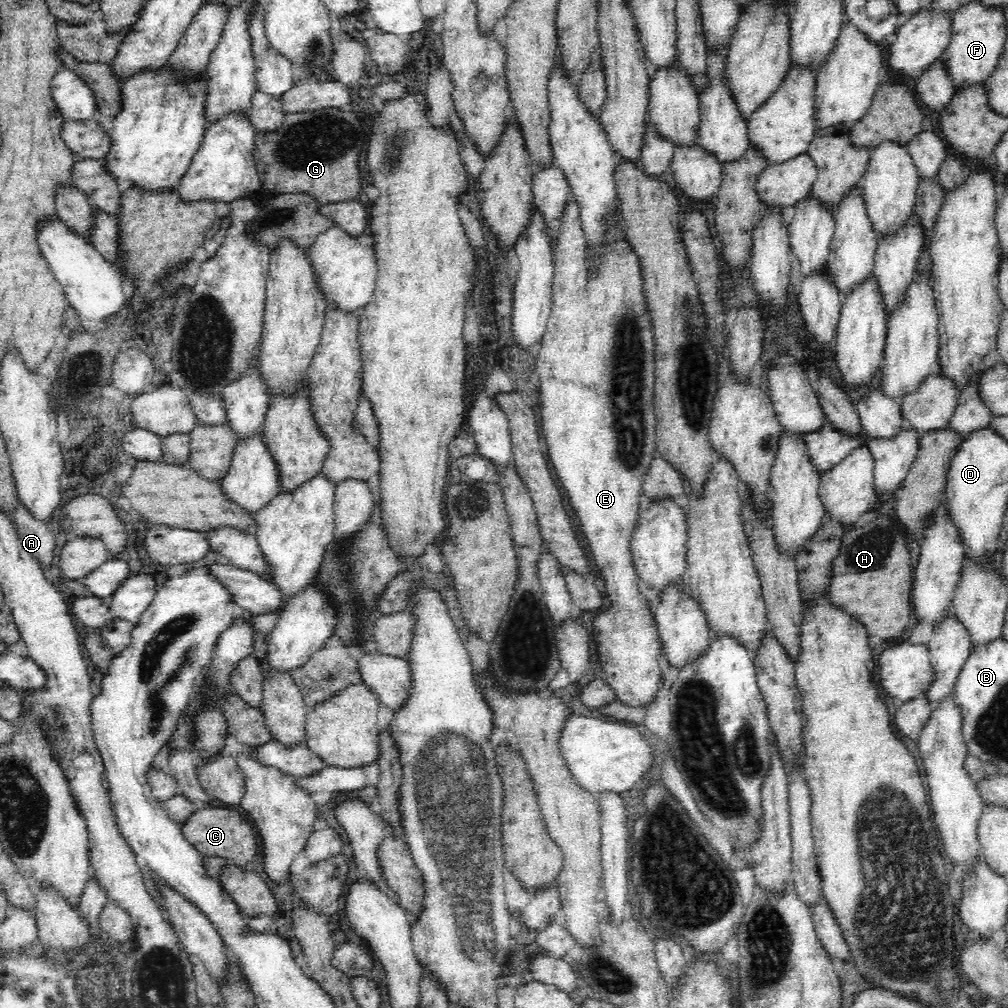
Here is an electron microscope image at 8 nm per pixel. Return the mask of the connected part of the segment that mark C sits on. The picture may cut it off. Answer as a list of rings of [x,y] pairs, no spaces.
[[[218,805],[216,808],[206,806],[194,811],[188,819],[182,825],[184,838],[190,841],[198,849],[198,852],[204,856],[206,873],[210,876],[218,877],[224,866],[230,864],[230,862],[241,867],[246,866],[262,850],[262,844],[260,844],[260,838],[258,838],[259,830],[257,830],[255,822],[240,808],[223,805]]]

